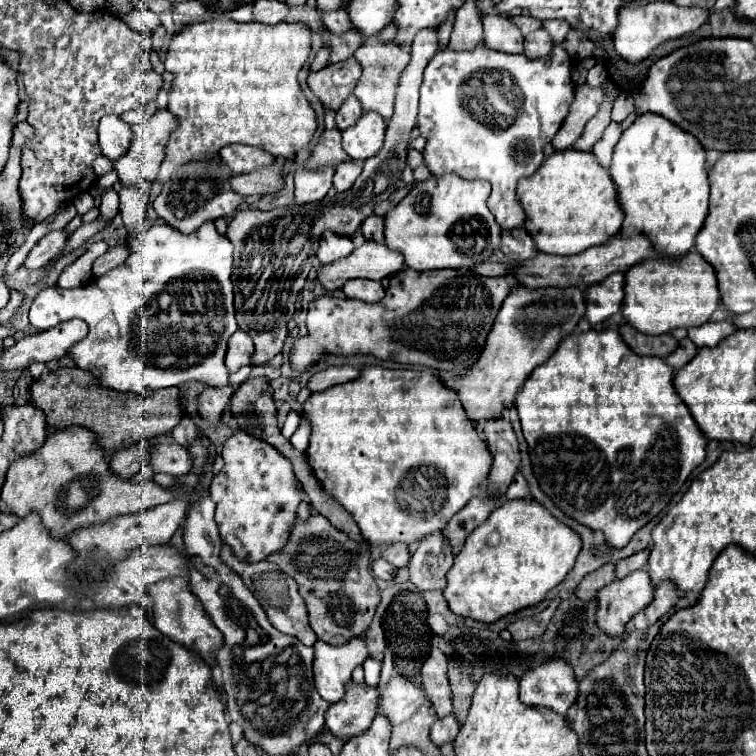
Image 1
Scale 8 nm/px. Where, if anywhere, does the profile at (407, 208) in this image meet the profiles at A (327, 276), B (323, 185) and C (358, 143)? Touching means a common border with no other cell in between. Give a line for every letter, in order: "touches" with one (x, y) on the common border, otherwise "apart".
A: touches (396, 251)
B: apart
C: apart

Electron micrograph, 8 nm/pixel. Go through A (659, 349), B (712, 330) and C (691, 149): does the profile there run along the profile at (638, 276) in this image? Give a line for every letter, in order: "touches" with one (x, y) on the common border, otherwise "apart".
A: touches (644, 334)
B: touches (699, 325)
C: touches (674, 256)

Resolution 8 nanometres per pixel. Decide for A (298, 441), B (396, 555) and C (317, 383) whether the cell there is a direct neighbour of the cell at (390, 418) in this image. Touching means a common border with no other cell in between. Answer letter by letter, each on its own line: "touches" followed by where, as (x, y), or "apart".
A: touches (309, 431)
B: touches (395, 543)
C: touches (339, 383)

